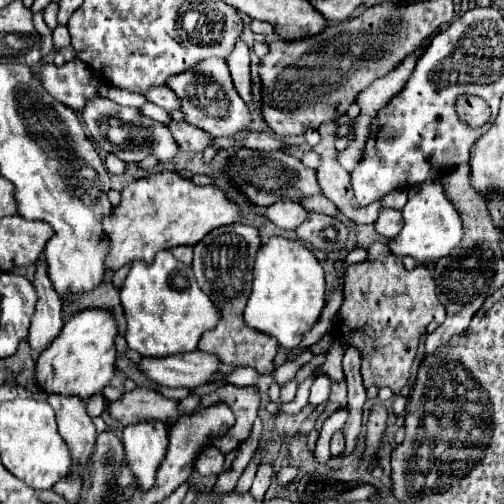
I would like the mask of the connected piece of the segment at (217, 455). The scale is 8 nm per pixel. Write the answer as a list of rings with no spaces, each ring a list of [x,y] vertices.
[[[209,447],[201,453],[201,457],[195,463],[195,471],[199,475],[221,475],[225,473],[225,453],[217,451],[217,447]]]

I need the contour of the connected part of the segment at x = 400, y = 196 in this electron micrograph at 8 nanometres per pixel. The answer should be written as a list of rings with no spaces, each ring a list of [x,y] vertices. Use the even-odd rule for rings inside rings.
[[[397,191],[397,193],[387,193],[385,197],[379,199],[381,207],[393,207],[393,209],[403,209],[407,201],[407,191]]]

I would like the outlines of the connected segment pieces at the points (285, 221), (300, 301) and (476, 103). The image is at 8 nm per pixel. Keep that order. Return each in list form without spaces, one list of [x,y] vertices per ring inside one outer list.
[[[281,199],[277,203],[273,203],[267,213],[265,213],[277,227],[281,229],[287,229],[287,231],[293,231],[297,229],[301,223],[305,223],[307,219],[307,211],[305,207],[301,207],[301,203],[295,203],[291,199]]]
[[[271,237],[257,253],[253,269],[253,291],[245,307],[245,323],[257,331],[273,335],[287,349],[299,347],[325,309],[325,271],[315,255],[299,241]]]
[[[461,95],[457,99],[455,111],[467,127],[483,127],[489,121],[489,105],[485,99],[475,95]]]

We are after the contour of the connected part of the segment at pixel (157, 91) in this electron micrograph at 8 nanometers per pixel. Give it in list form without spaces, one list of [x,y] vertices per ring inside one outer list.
[[[165,85],[165,87],[153,87],[153,91],[149,91],[149,95],[145,95],[151,103],[163,107],[165,111],[181,111],[181,99],[177,99],[177,95]]]

